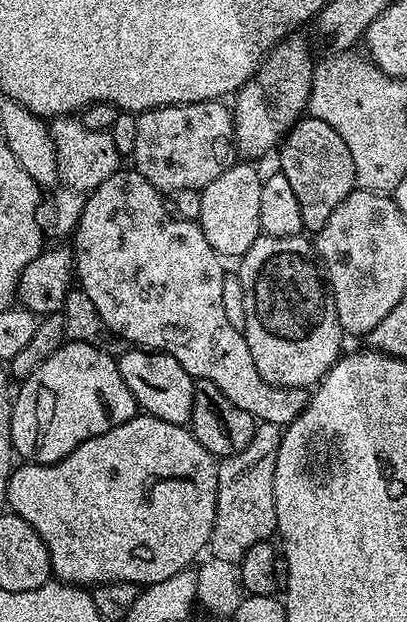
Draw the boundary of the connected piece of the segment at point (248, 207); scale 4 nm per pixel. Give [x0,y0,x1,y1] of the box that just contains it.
[198,162,264,258]

